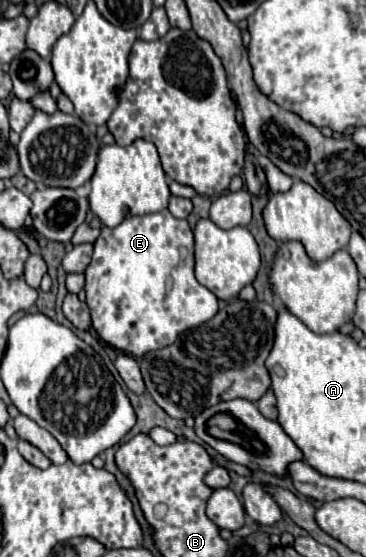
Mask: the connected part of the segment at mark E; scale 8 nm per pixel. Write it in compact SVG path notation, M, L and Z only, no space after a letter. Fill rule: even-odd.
M124 210L124 220L116 228L102 226L94 242L92 262L86 268L86 304L92 314L92 326L98 336L112 348L134 358L146 352L170 346L188 330L208 322L218 312L218 298L194 278L194 236L186 220L174 218L168 210L132 216Z

